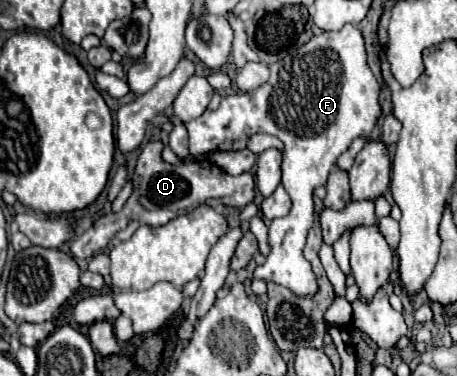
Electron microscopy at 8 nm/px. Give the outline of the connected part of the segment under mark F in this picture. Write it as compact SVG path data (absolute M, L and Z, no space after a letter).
M346 24L338 32L318 32L310 42L306 42L294 54L288 54L280 62L270 66L270 78L266 84L250 94L228 94L222 98L216 110L206 110L200 118L184 122L190 136L190 154L202 156L216 150L242 150L254 134L272 134L280 138L286 146L282 158L282 184L292 198L292 210L284 218L274 218L270 222L270 244L272 252L264 266L256 266L254 278L272 280L300 298L312 298L318 290L312 266L302 256L302 248L308 230L314 224L314 202L312 192L316 186L326 184L330 170L336 166L336 158L348 150L356 138L368 138L378 116L380 116L380 84L366 64L366 48L360 30Z

